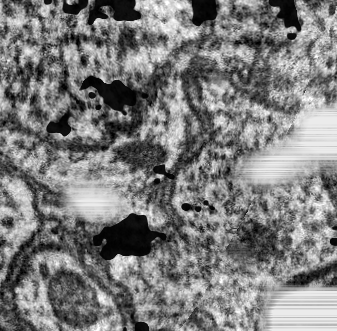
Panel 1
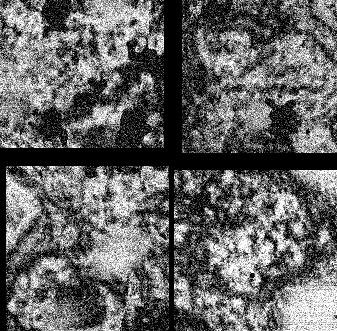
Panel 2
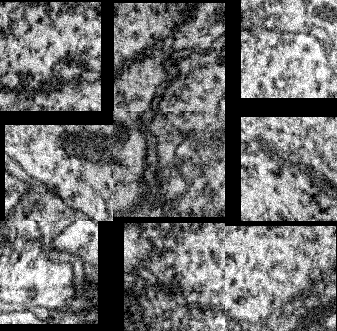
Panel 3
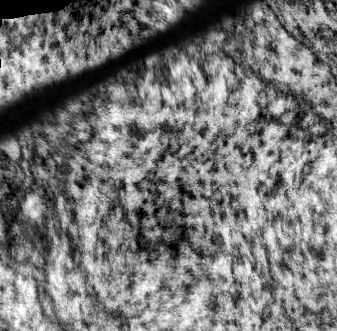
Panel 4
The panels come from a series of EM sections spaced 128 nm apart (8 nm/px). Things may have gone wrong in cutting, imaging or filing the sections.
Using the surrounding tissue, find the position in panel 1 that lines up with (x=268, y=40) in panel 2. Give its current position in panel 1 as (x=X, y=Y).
(x=247, y=80)

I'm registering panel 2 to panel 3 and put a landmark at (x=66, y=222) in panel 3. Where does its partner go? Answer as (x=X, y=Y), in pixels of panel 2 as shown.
(x=82, y=247)

